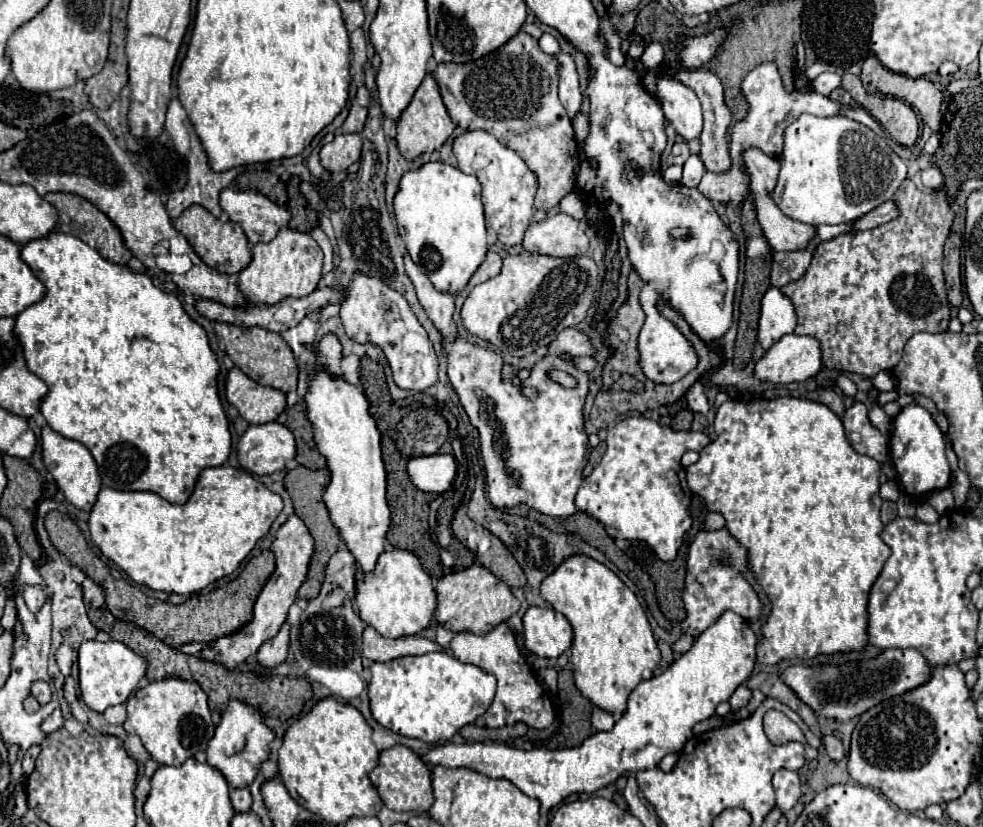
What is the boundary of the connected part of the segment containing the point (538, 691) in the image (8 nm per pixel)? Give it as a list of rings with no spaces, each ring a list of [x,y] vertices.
[[[500,623],[490,633],[474,635],[474,633],[456,633],[450,643],[452,655],[462,663],[472,663],[498,679],[496,697],[488,711],[476,719],[480,727],[504,727],[514,723],[526,723],[532,729],[546,729],[554,721],[554,711],[550,709],[548,697],[538,683],[534,671],[526,665],[526,659],[520,655],[514,633],[506,623]]]

